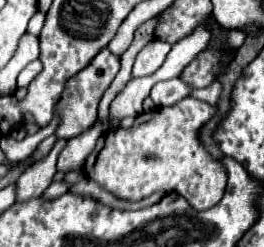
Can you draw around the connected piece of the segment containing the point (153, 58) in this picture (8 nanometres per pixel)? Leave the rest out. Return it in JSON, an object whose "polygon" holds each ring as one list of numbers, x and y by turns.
{"polygon":[[151,40,151,42,137,54,135,64,133,64,133,76,149,76,149,74,153,74,155,70,159,70,161,64,165,62,165,56,167,56,169,50,171,50,171,44,161,42,160,40]]}

